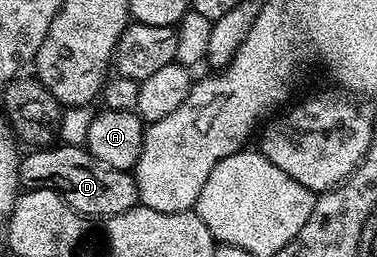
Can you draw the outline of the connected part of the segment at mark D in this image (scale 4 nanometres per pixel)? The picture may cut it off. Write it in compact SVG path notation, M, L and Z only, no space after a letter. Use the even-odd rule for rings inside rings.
M70 144L64 145L63 148L58 147L30 150L21 157L18 179L23 189L39 188L58 192L64 202L72 206L72 210L91 218L124 214L139 203L138 187L129 171L104 166L104 162L97 160L85 147L73 148Z

